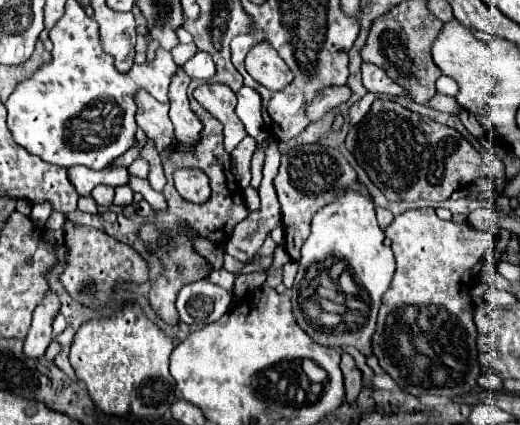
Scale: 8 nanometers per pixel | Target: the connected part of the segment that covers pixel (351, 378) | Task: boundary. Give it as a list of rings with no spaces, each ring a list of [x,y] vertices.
[[[343,352],[341,356],[341,370],[343,370],[343,380],[345,380],[345,400],[355,402],[363,384],[361,384],[361,372],[357,370],[353,358]]]

